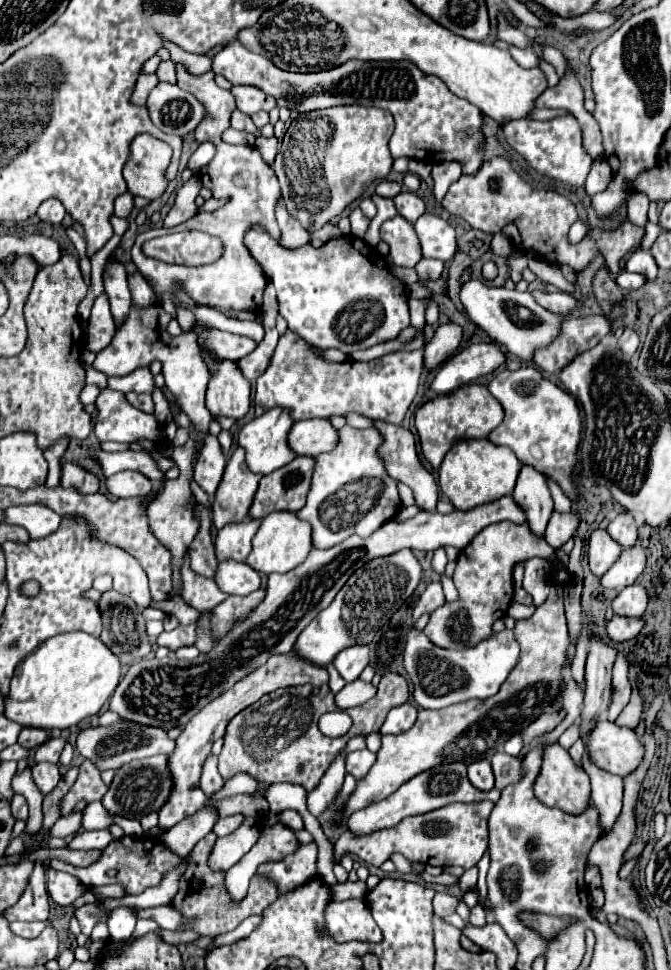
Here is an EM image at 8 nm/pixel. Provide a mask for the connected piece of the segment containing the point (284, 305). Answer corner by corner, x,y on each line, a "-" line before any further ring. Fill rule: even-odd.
252,225
244,235
244,245
248,247
250,255
262,265
266,277
274,283
278,291
280,315
288,321
288,329
298,333
302,339
310,341
320,349
340,349
346,355
372,347
382,341
390,341
398,337
398,333
408,327
410,311
408,311
408,295
406,285
396,279
382,255
352,235
342,235
338,239
326,241
320,249
314,249
310,243
298,249
282,249
260,225

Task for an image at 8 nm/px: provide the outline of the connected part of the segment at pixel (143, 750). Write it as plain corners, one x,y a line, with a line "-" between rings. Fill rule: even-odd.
118,719
112,725
106,727
90,727
78,735
78,749
80,755
94,761
94,765
100,771
106,769
118,769
124,763
132,759
142,759
142,757
152,757
160,753
172,753
176,747
176,741
168,737
168,731
162,727
148,727
148,725
138,725
134,721

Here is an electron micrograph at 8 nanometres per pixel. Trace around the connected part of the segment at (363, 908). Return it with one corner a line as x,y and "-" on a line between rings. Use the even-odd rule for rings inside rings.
351,899
351,902
330,901
324,911
328,933
338,943
368,941
378,943
382,933
374,923
365,899
-
342,911
346,911
346,921

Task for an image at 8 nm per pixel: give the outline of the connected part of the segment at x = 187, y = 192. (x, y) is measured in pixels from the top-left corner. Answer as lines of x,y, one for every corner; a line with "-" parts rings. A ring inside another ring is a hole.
194,175
194,177
190,177
190,179
178,189
176,201
174,201
170,213
168,213
166,219
164,219
164,227
174,227
176,223
188,221
192,215
196,215
198,207
196,207
196,203
194,203
194,199
196,199
200,187
202,187
200,177

